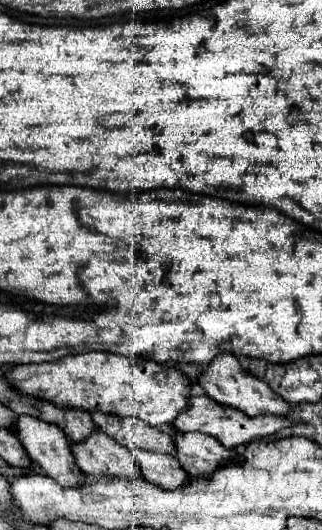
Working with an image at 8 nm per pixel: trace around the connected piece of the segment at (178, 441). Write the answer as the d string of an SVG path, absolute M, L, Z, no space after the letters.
M174 432L176 458L188 476L210 476L222 462L228 462L234 452L224 448L216 438L198 432Z

